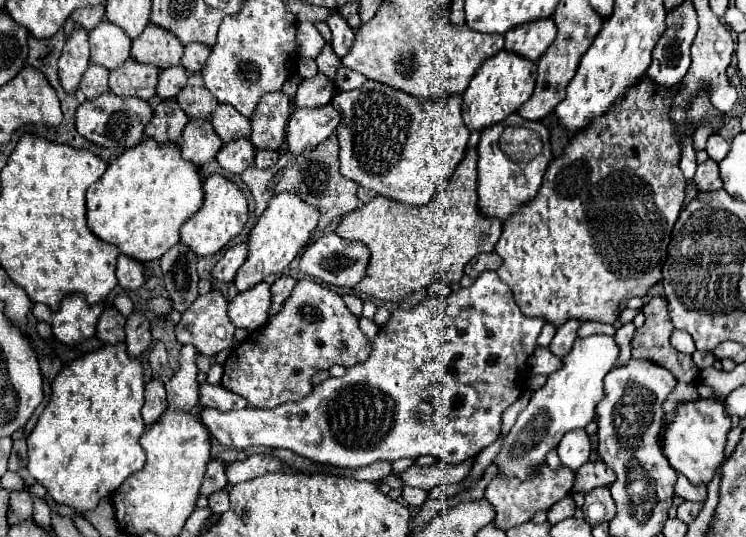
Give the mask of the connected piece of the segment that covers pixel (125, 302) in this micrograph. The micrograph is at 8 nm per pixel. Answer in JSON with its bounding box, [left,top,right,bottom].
[114,294,133,318]

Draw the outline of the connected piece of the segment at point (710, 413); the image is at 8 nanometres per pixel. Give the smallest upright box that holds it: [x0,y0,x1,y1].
[664,399,730,485]

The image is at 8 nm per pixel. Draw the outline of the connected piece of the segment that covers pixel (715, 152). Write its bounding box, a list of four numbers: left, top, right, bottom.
[706,135,730,161]

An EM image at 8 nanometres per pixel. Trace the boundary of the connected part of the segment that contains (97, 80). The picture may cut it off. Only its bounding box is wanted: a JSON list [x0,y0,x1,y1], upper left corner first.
[80,63,110,99]

